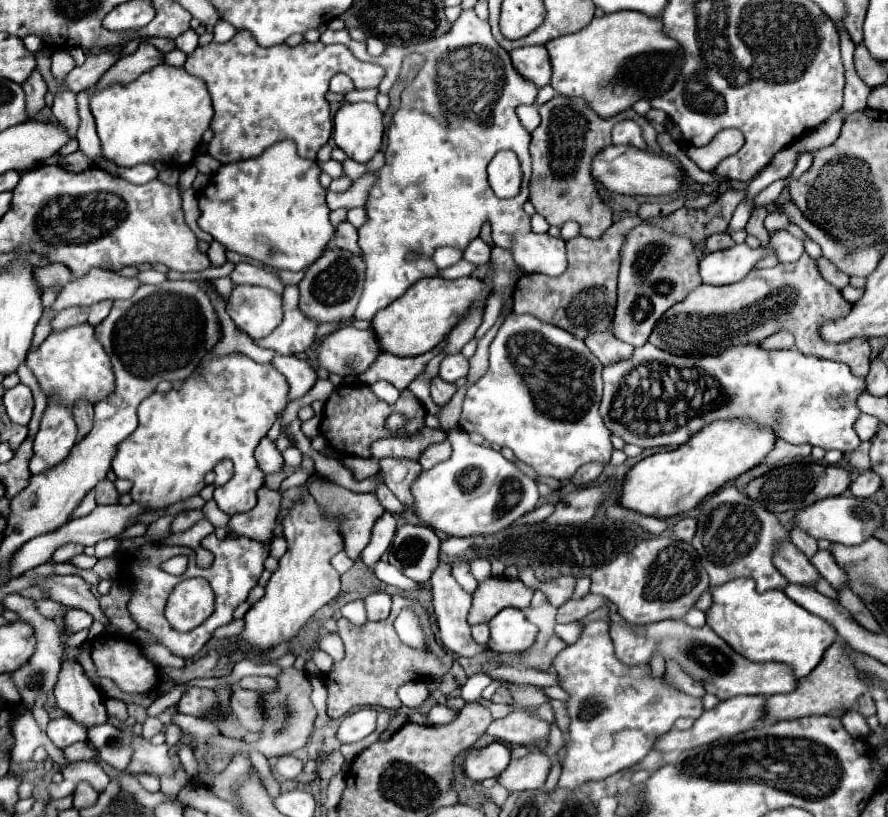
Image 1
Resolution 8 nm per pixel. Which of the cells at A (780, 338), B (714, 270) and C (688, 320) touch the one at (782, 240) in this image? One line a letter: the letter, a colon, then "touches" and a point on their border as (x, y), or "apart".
A: apart
B: touches (772, 247)
C: touches (793, 261)

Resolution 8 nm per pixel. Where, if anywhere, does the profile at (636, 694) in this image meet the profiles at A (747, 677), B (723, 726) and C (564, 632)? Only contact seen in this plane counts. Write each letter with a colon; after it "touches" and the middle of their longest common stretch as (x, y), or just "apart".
A: touches (615, 653)
B: touches (661, 734)
C: touches (578, 636)

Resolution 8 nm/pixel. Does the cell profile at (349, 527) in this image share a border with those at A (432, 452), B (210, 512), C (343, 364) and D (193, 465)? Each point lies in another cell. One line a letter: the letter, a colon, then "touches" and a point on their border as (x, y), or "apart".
A: apart
B: apart
C: apart
D: apart

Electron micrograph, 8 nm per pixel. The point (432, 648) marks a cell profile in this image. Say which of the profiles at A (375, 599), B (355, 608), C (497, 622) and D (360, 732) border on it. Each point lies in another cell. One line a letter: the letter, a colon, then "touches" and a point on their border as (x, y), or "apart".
A: touches (384, 618)
B: touches (351, 621)
C: apart
D: touches (361, 707)

